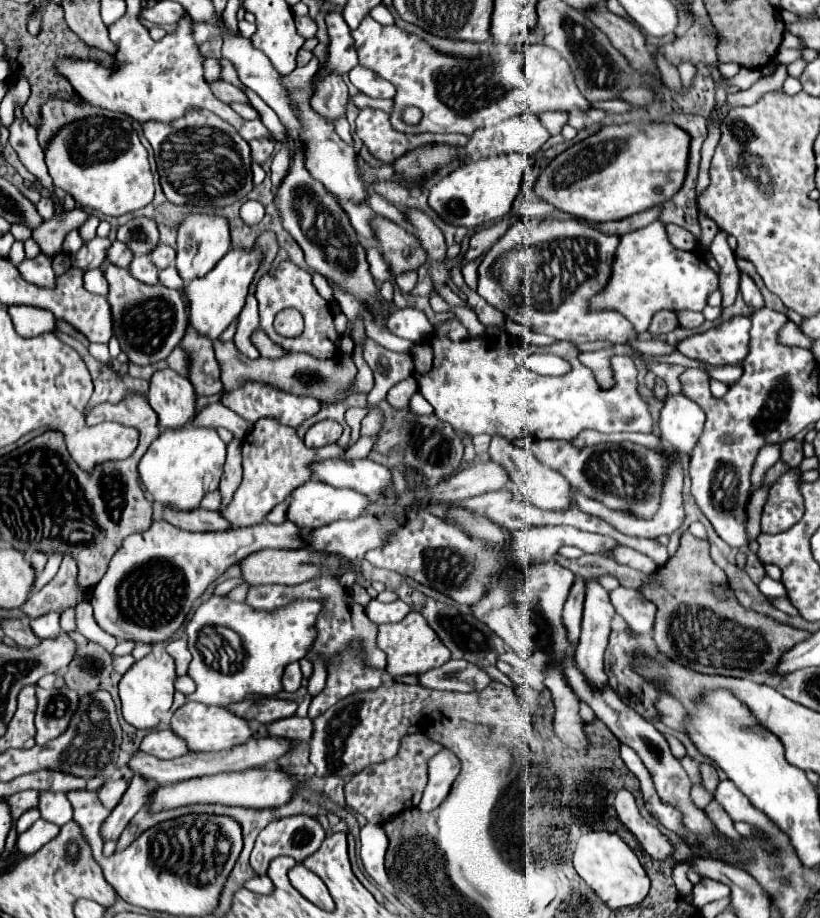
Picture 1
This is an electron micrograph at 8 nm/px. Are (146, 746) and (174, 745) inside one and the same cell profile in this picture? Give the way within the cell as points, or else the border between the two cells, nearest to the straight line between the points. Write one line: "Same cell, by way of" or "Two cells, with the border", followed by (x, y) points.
Same cell, by way of (160, 742)

